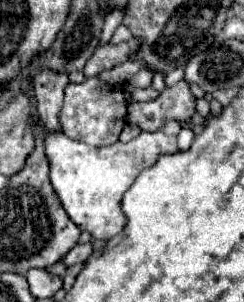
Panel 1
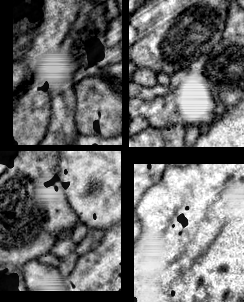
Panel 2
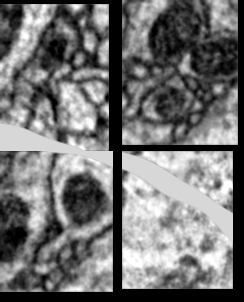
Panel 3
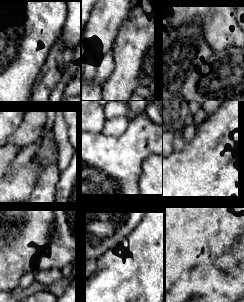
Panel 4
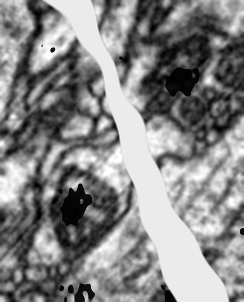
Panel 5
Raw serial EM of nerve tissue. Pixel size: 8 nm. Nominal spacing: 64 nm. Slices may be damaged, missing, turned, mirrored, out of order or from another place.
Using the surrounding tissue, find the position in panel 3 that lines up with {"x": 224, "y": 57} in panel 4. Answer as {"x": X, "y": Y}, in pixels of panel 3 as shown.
{"x": 218, "y": 42}

